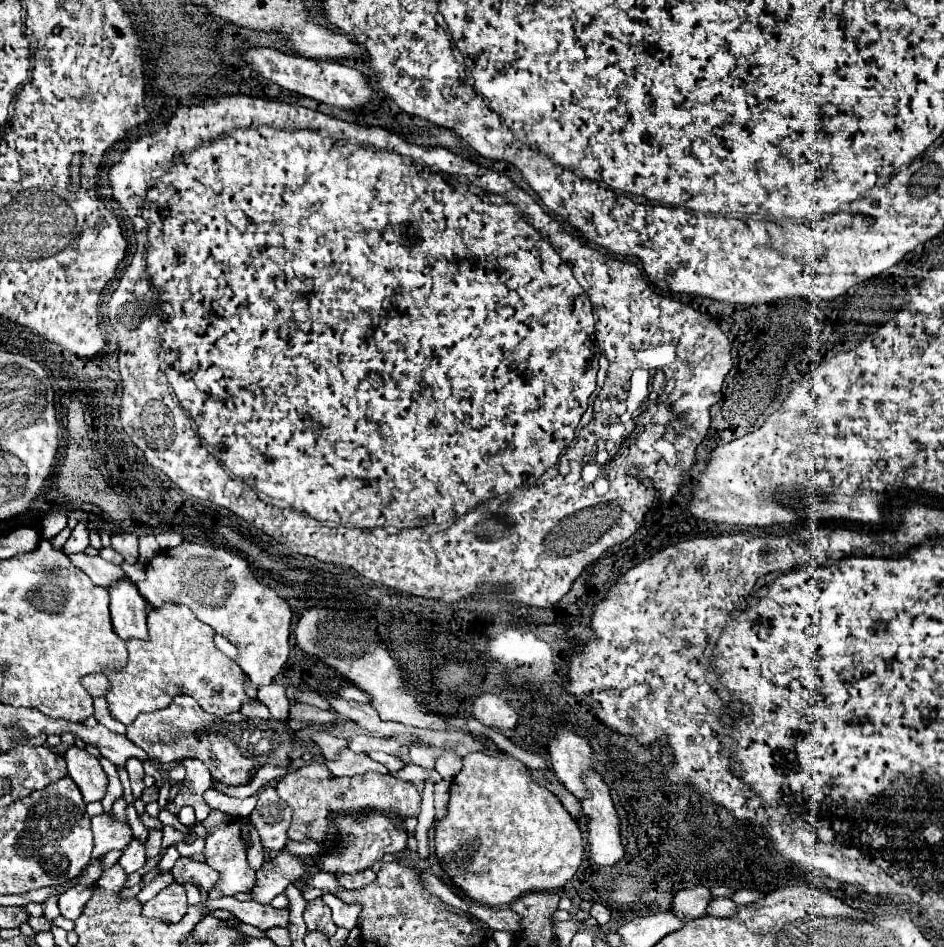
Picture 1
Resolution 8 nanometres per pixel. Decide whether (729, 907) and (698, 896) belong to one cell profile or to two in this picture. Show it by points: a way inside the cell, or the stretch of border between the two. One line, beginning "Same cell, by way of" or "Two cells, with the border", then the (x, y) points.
Two cells, with the border (707, 915), (707, 907), (708, 904), (712, 901), (713, 897)

